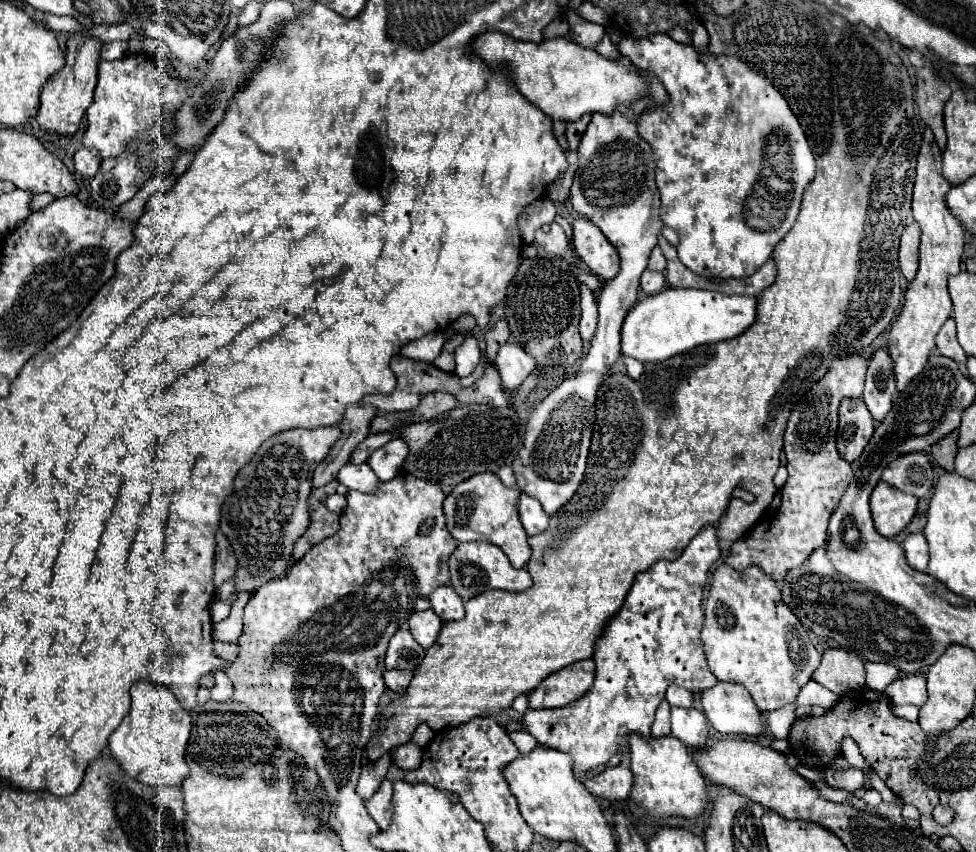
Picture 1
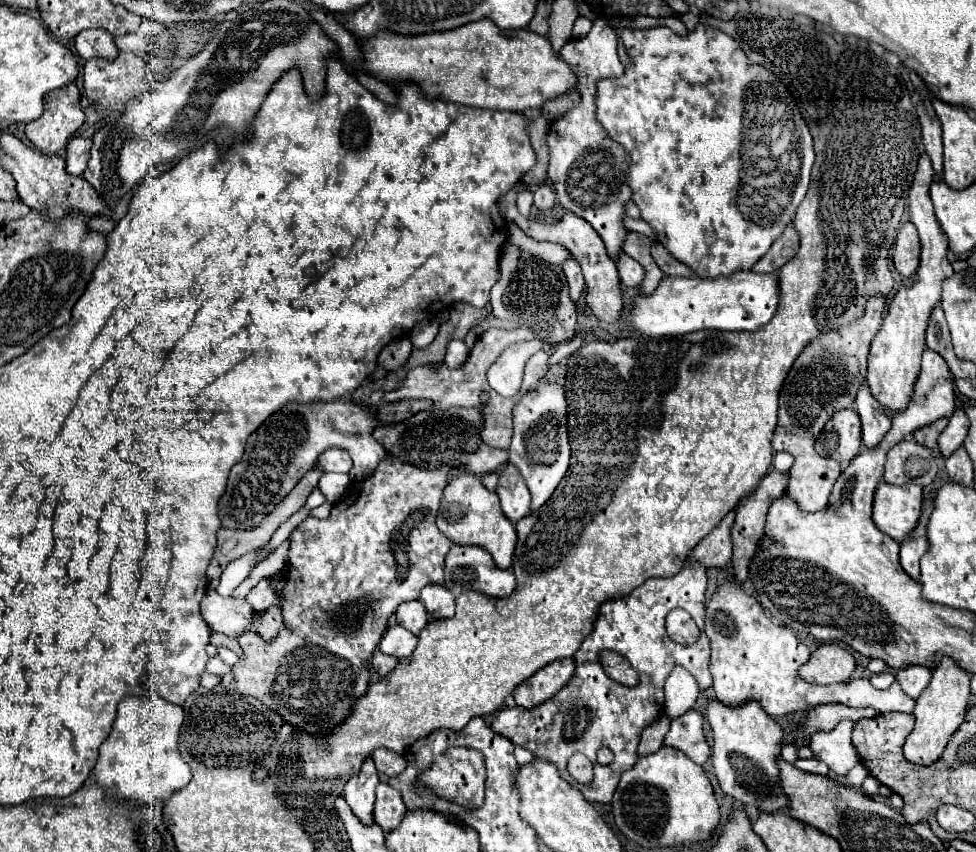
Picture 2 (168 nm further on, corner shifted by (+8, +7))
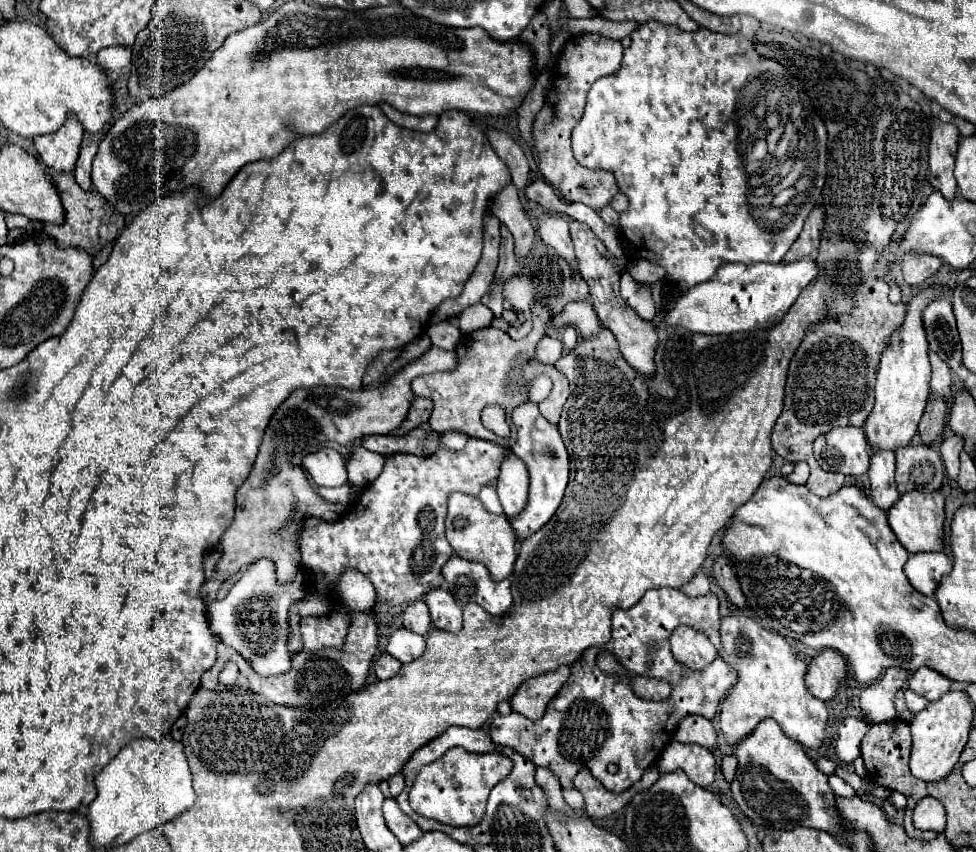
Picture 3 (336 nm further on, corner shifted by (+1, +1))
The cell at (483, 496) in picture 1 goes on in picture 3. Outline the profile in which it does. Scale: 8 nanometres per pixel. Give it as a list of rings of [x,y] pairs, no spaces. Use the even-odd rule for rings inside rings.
[[[452,493],[448,499],[448,517],[446,517],[446,539],[452,545],[454,553],[468,561],[484,563],[490,575],[496,581],[506,579],[516,561],[516,535],[506,519],[506,515],[492,515],[488,513],[478,497]]]

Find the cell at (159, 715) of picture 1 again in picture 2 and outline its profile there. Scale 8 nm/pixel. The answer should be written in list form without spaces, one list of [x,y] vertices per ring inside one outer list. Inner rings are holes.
[[[147,695],[147,697],[125,697],[117,707],[117,719],[113,723],[113,729],[109,737],[99,747],[99,761],[93,769],[93,779],[107,791],[107,795],[135,799],[143,803],[153,803],[157,799],[165,801],[175,793],[177,789],[183,789],[189,779],[191,771],[189,765],[181,759],[177,751],[177,739],[179,729],[183,723],[183,707],[171,705],[159,695]]]

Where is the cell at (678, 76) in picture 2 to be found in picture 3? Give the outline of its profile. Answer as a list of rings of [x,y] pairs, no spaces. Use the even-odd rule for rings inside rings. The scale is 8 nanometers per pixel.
[[[648,21],[638,27],[632,35],[630,47],[624,49],[624,59],[620,65],[620,71],[614,71],[612,75],[606,75],[598,79],[590,93],[588,93],[588,103],[584,109],[584,117],[572,131],[572,147],[574,147],[574,157],[578,163],[582,163],[586,169],[602,169],[602,171],[612,171],[616,177],[616,183],[620,191],[628,197],[630,205],[626,211],[620,213],[620,233],[624,239],[630,243],[626,249],[630,251],[632,247],[632,257],[634,259],[646,259],[654,265],[660,265],[664,269],[664,281],[668,283],[670,291],[670,301],[666,303],[666,311],[674,307],[678,301],[678,295],[686,293],[686,289],[694,287],[696,283],[702,283],[710,279],[710,275],[722,265],[722,263],[744,263],[744,265],[754,265],[754,263],[778,263],[784,259],[792,243],[798,239],[802,225],[808,217],[808,213],[816,207],[816,201],[820,197],[820,191],[824,187],[826,179],[826,127],[822,125],[820,115],[814,111],[810,97],[802,89],[800,81],[796,81],[790,71],[780,65],[778,61],[766,59],[754,51],[752,39],[744,37],[742,33],[734,35],[718,35],[712,31],[706,31],[700,27],[694,33],[686,33],[678,29],[676,25],[662,25],[660,21]],[[770,133],[778,133],[778,145],[774,153],[768,153],[768,141],[766,137]]]

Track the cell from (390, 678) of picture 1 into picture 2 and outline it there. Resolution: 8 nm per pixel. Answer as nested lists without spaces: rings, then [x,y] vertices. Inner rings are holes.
[[[375,651],[375,655],[373,655],[373,659],[371,659],[371,665],[373,665],[373,669],[381,675],[381,677],[385,677],[385,675],[389,675],[393,669],[395,669],[395,665],[399,663],[399,659],[397,657],[391,657],[391,655],[383,655],[381,651]]]

